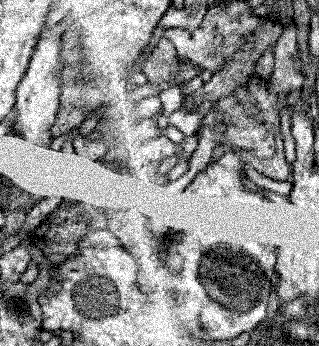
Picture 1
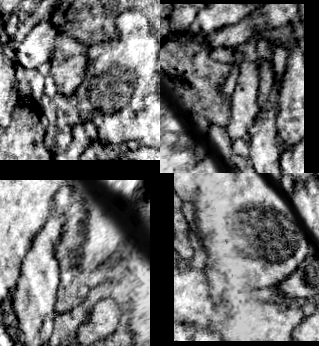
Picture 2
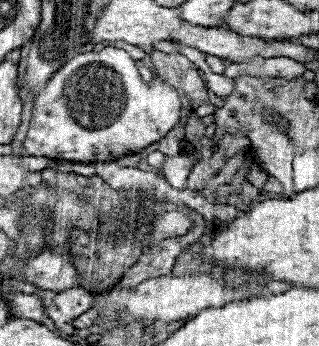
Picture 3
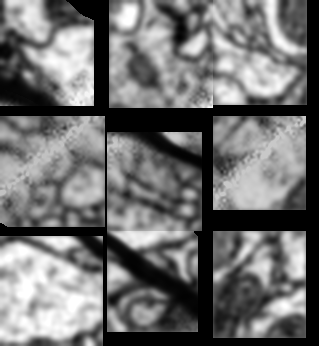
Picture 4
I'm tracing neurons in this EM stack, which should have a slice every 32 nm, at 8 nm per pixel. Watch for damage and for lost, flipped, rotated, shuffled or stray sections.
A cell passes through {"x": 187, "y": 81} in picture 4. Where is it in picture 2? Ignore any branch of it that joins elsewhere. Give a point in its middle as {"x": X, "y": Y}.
{"x": 182, "y": 83}

